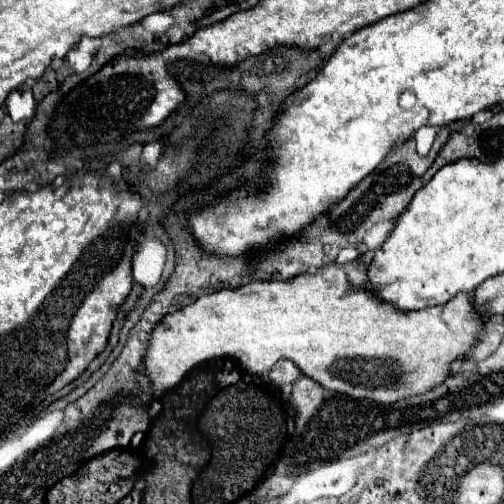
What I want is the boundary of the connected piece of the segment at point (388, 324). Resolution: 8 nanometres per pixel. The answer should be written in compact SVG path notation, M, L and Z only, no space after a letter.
M354 259L354 261L342 263L342 265L340 263L330 263L330 265L324 265L322 269L318 269L314 275L304 273L304 275L292 277L290 281L254 281L254 283L248 283L248 285L244 285L240 289L222 289L222 291L216 291L212 295L200 297L198 301L194 301L192 305L188 305L188 307L184 307L184 309L180 309L176 313L166 315L152 331L152 339L150 339L146 357L144 357L144 375L148 377L150 383L148 383L148 387L142 389L142 393L146 393L146 397L158 397L166 389L170 389L176 383L180 383L180 379L192 367L196 367L198 363L210 361L210 359L218 359L218 357L234 357L234 359L240 361L240 365L248 373L260 375L260 377L266 375L274 367L274 363L278 359L286 357L286 359L294 361L304 375L308 375L314 381L318 381L322 387L332 389L332 391L342 391L342 393L346 393L350 397L356 397L356 399L372 399L372 401L378 401L378 403L396 403L400 397L406 399L406 397L412 397L412 395L420 395L420 393L432 391L434 387L442 385L442 381L446 381L446 377L450 375L450 365L458 357L468 353L468 349L478 341L480 329L486 323L486 319L474 311L472 293L460 293L458 297L454 297L454 301L448 301L446 305L436 305L436 307L430 307L430 309L414 311L414 313L398 313L398 309L390 309L390 305L382 305L382 301L378 301L378 297L374 297L374 293L366 291L366 287L368 287L366 269L368 269L368 263L362 261L362 259Z

